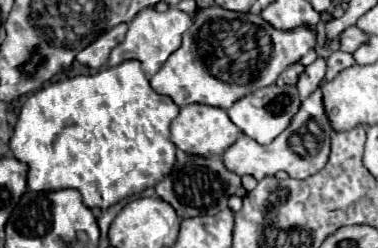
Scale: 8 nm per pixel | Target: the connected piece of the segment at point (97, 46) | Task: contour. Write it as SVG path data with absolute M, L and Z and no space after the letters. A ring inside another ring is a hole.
M121 23L113 29L109 29L107 33L103 33L99 39L95 39L89 47L85 47L83 51L77 53L77 61L89 69L99 69L107 63L109 59L109 53L111 49L121 43L125 39L125 33L127 33L127 25Z

